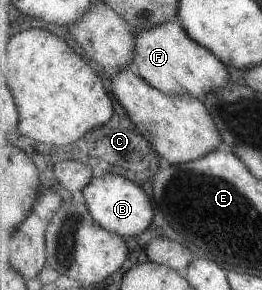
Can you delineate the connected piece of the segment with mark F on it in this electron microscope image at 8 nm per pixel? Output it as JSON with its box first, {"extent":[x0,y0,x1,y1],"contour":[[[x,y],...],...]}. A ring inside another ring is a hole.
{"extent":[134,21,231,100],"contour":[[[169,21],[152,29],[134,29],[136,36],[136,55],[134,69],[151,86],[170,95],[190,94],[195,98],[206,100],[206,95],[224,89],[231,83],[227,65],[206,46],[192,39],[181,26]]]}

